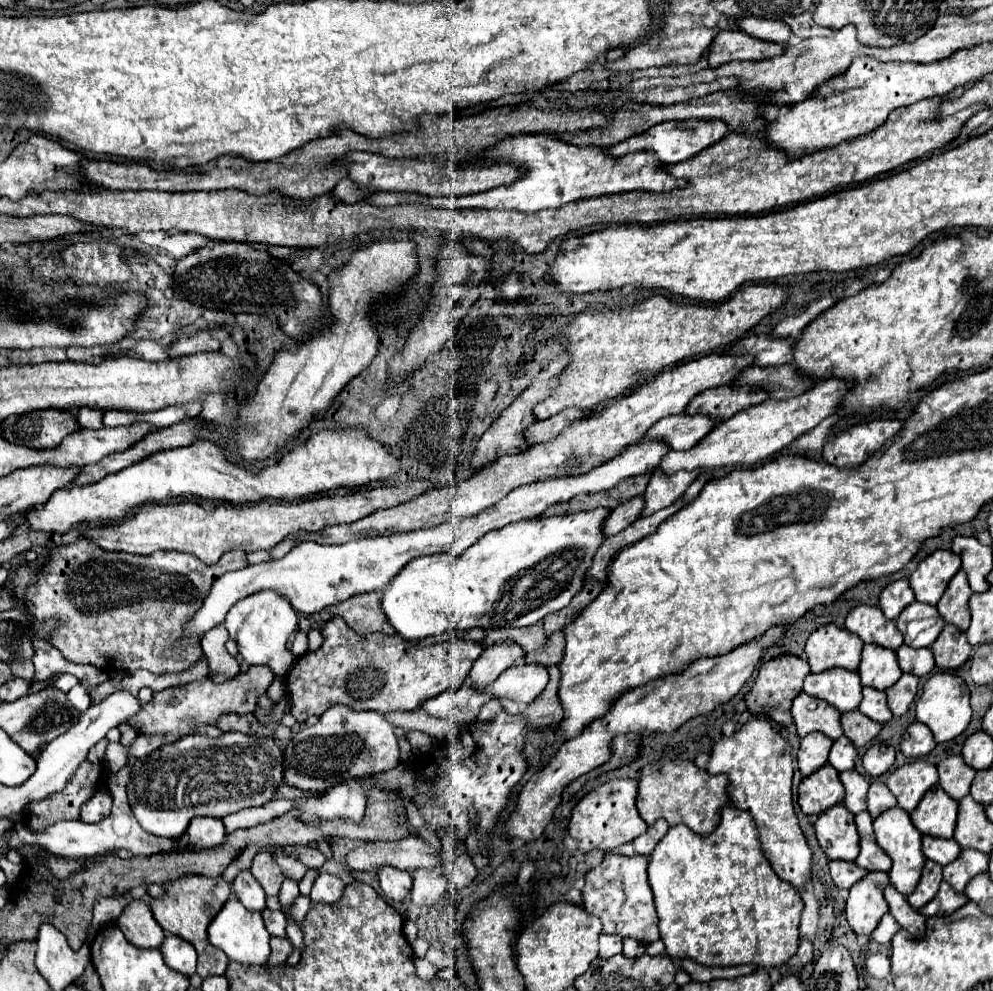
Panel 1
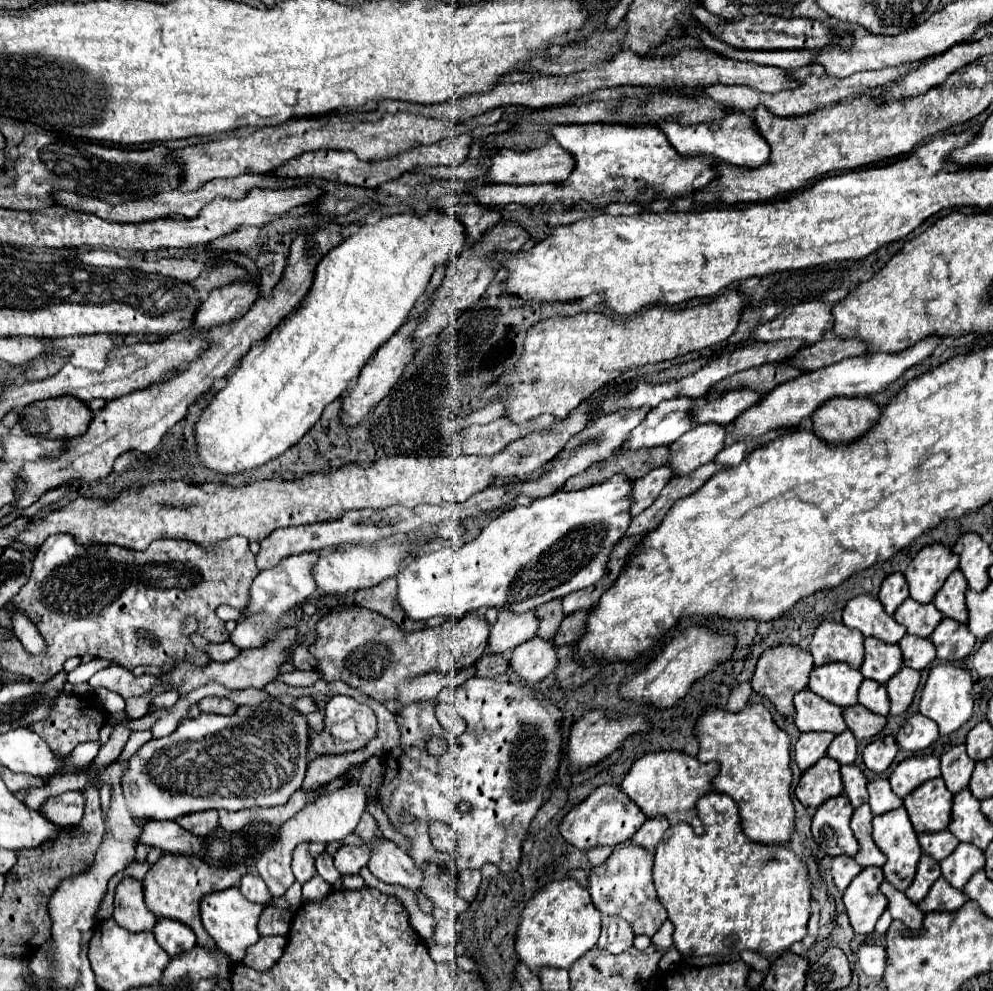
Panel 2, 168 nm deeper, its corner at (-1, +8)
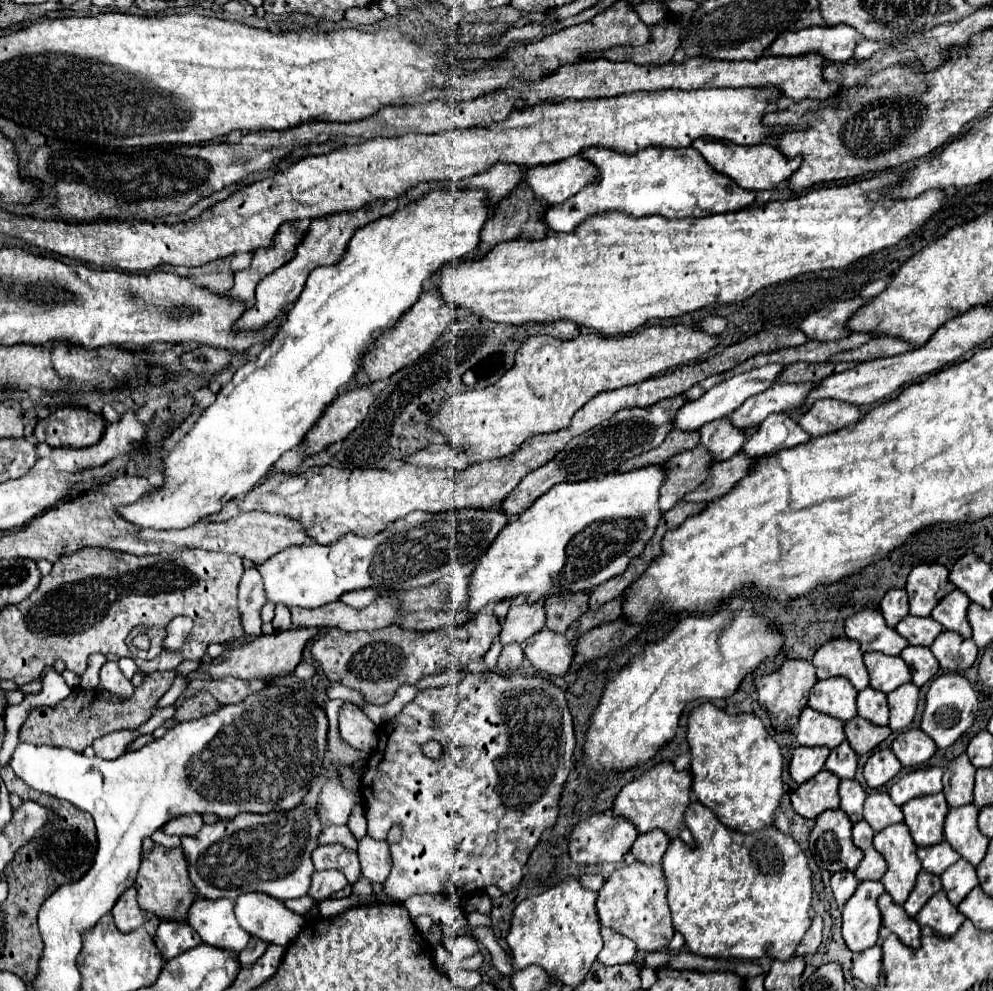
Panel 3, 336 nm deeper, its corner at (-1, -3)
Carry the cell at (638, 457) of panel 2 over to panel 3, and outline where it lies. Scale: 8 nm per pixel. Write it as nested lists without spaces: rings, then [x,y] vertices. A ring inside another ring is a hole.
[[[672,430],[658,448],[654,448],[654,450],[650,450],[646,454],[640,454],[640,456],[628,460],[628,462],[624,462],[618,470],[632,470],[632,468],[648,466],[648,464],[664,464],[666,460],[670,460],[670,456],[676,456],[676,454],[680,454],[684,450],[694,448],[698,442],[700,442],[698,432],[678,432],[678,430]]]

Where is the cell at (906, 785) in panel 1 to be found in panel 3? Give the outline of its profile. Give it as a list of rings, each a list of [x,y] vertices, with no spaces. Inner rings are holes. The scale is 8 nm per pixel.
[[[926,768],[926,770],[914,770],[906,776],[902,776],[892,788],[888,790],[894,804],[902,806],[910,798],[926,796],[926,794],[938,794],[942,792],[942,768]]]

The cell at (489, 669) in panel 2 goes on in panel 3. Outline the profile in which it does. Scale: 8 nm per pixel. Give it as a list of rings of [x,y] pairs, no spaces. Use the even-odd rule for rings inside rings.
[[[506,644],[498,658],[498,670],[508,674],[520,670],[524,664],[524,648],[522,644]]]

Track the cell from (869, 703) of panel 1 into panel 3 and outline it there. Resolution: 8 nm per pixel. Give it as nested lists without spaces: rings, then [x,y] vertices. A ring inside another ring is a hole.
[[[864,688],[858,692],[858,716],[870,720],[872,724],[886,726],[888,724],[888,700],[886,694],[874,690],[874,688]]]

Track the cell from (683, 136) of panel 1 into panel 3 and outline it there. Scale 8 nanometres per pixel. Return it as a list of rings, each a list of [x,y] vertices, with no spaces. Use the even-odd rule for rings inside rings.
[[[698,138],[692,144],[714,168],[716,172],[722,172],[724,176],[730,176],[740,188],[746,190],[774,190],[780,182],[786,182],[802,164],[802,158],[788,158],[778,148],[770,144],[758,144],[758,146],[738,146],[732,142],[720,142],[712,138]]]

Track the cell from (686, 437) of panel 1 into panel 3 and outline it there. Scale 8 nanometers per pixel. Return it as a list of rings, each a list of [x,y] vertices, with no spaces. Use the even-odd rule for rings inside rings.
[[[774,384],[762,394],[746,400],[734,414],[732,422],[738,428],[758,426],[772,412],[790,412],[806,402],[806,392],[818,384]]]

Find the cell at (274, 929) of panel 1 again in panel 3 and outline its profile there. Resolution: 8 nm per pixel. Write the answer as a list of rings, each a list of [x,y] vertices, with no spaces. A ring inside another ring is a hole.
[[[250,938],[248,946],[246,946],[246,948],[240,952],[240,956],[238,956],[242,968],[250,968],[250,964],[256,964],[256,960],[266,952],[266,948],[268,948],[266,942],[262,942],[262,940],[258,940],[258,938]]]

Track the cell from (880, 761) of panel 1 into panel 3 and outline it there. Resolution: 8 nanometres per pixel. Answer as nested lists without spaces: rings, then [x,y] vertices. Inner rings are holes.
[[[890,748],[886,750],[876,750],[866,766],[864,766],[864,778],[866,778],[866,784],[870,788],[880,788],[884,786],[886,782],[890,782],[898,772],[900,772],[900,762],[898,758],[894,756],[894,752]]]

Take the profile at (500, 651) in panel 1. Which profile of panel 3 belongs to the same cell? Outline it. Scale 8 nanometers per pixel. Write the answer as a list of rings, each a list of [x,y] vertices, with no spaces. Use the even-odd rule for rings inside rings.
[[[516,596],[510,604],[508,616],[502,622],[500,640],[502,644],[526,642],[530,636],[544,628],[544,622],[544,600],[538,600],[538,604],[526,604],[522,596]]]

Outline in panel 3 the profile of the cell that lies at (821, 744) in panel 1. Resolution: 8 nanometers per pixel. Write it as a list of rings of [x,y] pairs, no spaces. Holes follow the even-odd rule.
[[[798,746],[794,750],[790,766],[788,766],[790,778],[794,780],[794,784],[800,786],[806,780],[810,780],[812,776],[816,776],[824,768],[824,762],[826,762],[828,754],[830,754],[830,750],[822,748],[822,746],[814,746],[814,748]]]

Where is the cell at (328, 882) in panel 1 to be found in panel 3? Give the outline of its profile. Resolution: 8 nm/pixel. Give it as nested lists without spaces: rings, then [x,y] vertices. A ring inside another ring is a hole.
[[[342,844],[318,846],[312,854],[316,870],[340,870],[350,884],[354,884],[361,875],[357,852],[348,850]]]

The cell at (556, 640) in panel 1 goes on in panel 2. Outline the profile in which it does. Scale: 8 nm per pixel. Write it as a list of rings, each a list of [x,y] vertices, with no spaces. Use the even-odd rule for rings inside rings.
[[[576,611],[570,617],[564,617],[558,633],[552,639],[554,645],[562,647],[574,643],[584,633],[584,623],[586,623],[586,611]]]

